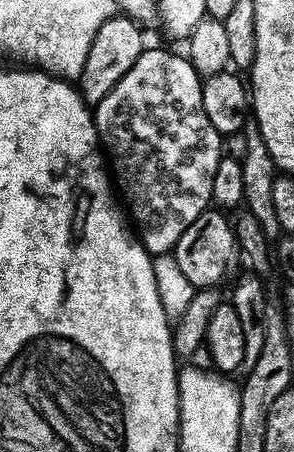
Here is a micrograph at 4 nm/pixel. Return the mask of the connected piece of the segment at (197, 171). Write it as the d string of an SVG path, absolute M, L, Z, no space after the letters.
M149 47L138 58L138 62L134 62L134 66L130 66L130 70L126 70L126 74L120 79L118 86L114 86L114 90L110 90L110 94L106 94L106 98L102 98L102 102L95 105L94 119L96 132L100 136L100 143L110 161L110 168L114 173L115 183L118 185L119 195L122 200L122 195L124 195L123 203L126 208L126 203L128 203L127 211L130 213L130 220L138 233L140 243L144 245L148 255L153 258L171 253L175 249L178 238L182 238L186 226L190 226L190 222L194 222L194 218L198 218L198 214L202 214L213 203L214 176L222 157L222 150L220 150L222 137L218 130L214 130L214 126L210 126L210 118L206 118L206 106L202 106L202 77L196 73L192 61L188 59L187 55L175 56L174 53L167 52L164 48Z

